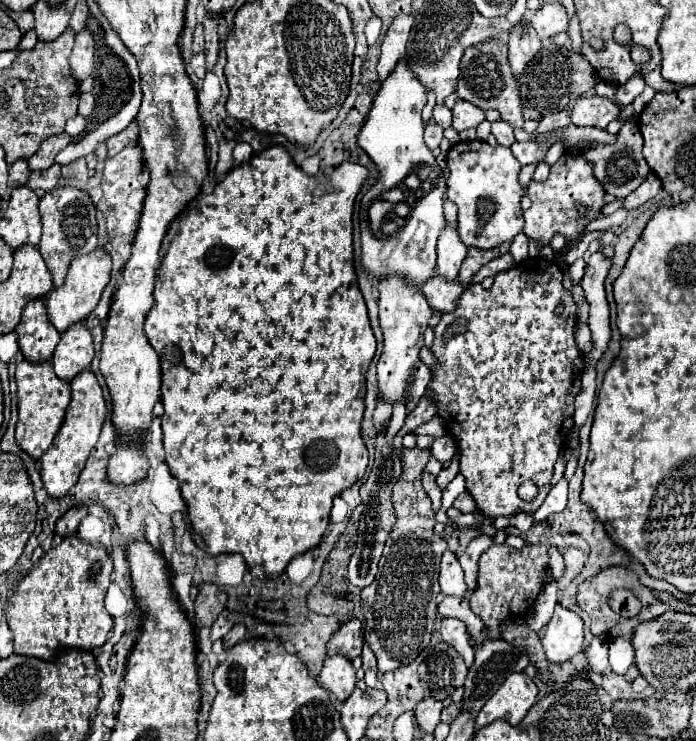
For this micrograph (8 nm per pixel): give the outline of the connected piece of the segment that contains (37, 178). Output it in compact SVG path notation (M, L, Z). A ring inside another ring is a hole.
M53 164L47 170L31 172L31 178L29 178L29 184L27 186L33 192L37 192L37 196L43 196L45 192L53 190L55 186L59 186L59 180L61 180L61 166L59 164Z

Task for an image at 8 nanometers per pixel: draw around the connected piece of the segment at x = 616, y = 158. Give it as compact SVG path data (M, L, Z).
M625 120L621 130L617 132L617 140L613 144L601 144L601 142L583 142L571 146L571 152L581 154L585 160L589 160L595 168L595 176L599 184L605 188L607 194L613 194L615 198L627 198L637 186L643 184L643 176L651 172L649 164L643 156L643 136L639 132L639 126L635 120Z

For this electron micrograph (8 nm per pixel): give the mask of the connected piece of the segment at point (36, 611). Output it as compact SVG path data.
M67 536L59 546L45 552L39 564L19 582L5 610L13 630L15 652L49 660L63 650L91 652L103 646L113 628L113 616L103 606L111 584L111 570L113 562L107 552L77 536Z

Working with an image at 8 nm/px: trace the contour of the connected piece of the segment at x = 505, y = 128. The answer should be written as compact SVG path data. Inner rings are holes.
M495 120L493 126L491 126L491 134L497 138L497 142L499 142L501 146L511 146L511 144L515 142L515 138L513 138L513 128L511 128L511 124L505 122L505 120Z

